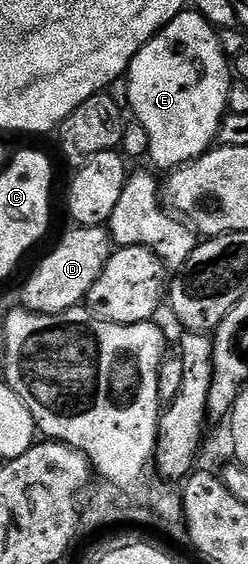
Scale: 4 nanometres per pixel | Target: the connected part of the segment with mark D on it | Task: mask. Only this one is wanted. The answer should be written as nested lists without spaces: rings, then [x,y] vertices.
[[[98,225],[71,227],[59,241],[59,246],[36,267],[23,285],[22,308],[34,313],[57,315],[84,304],[105,263],[113,252],[110,232]]]

